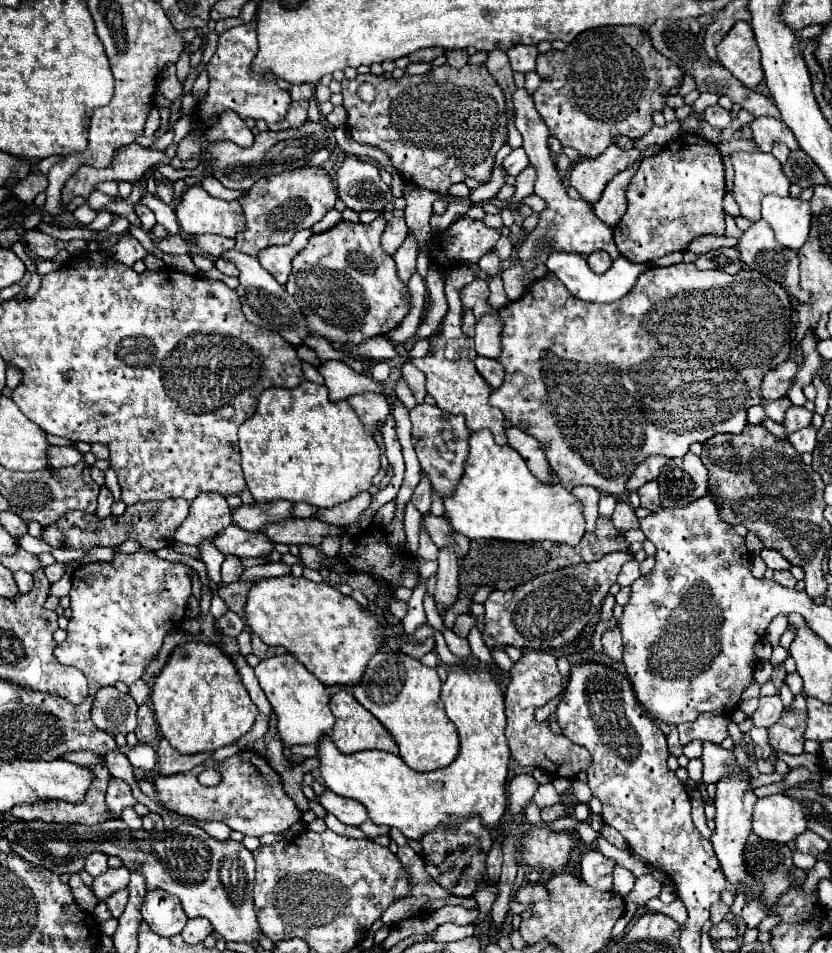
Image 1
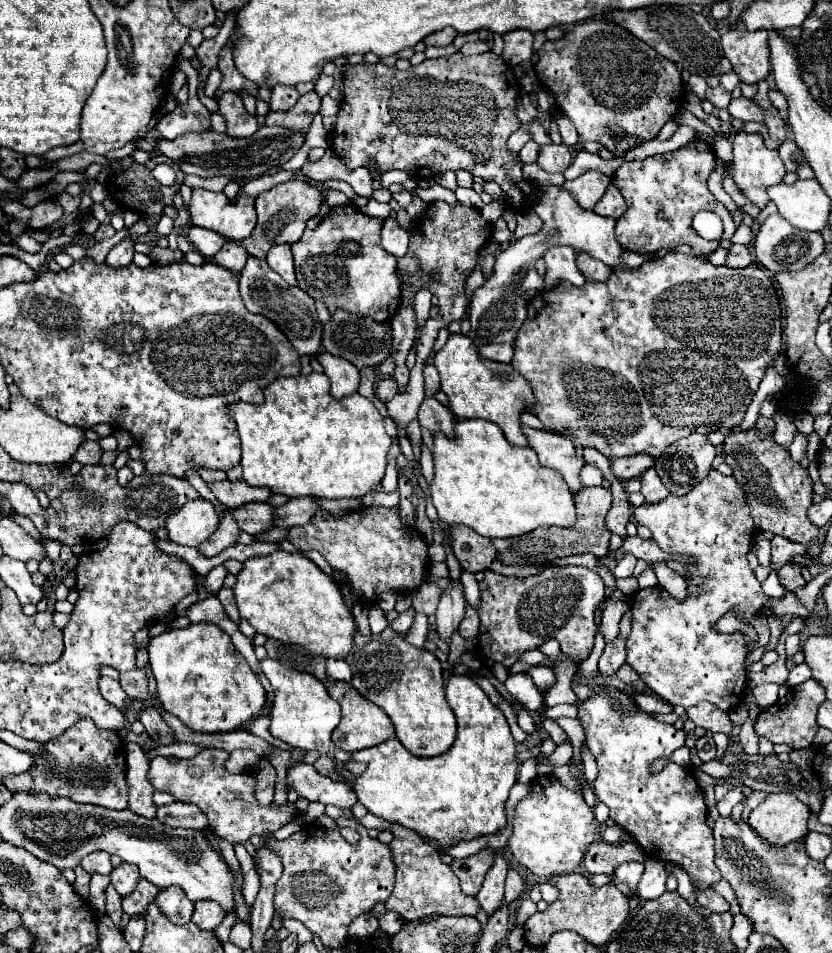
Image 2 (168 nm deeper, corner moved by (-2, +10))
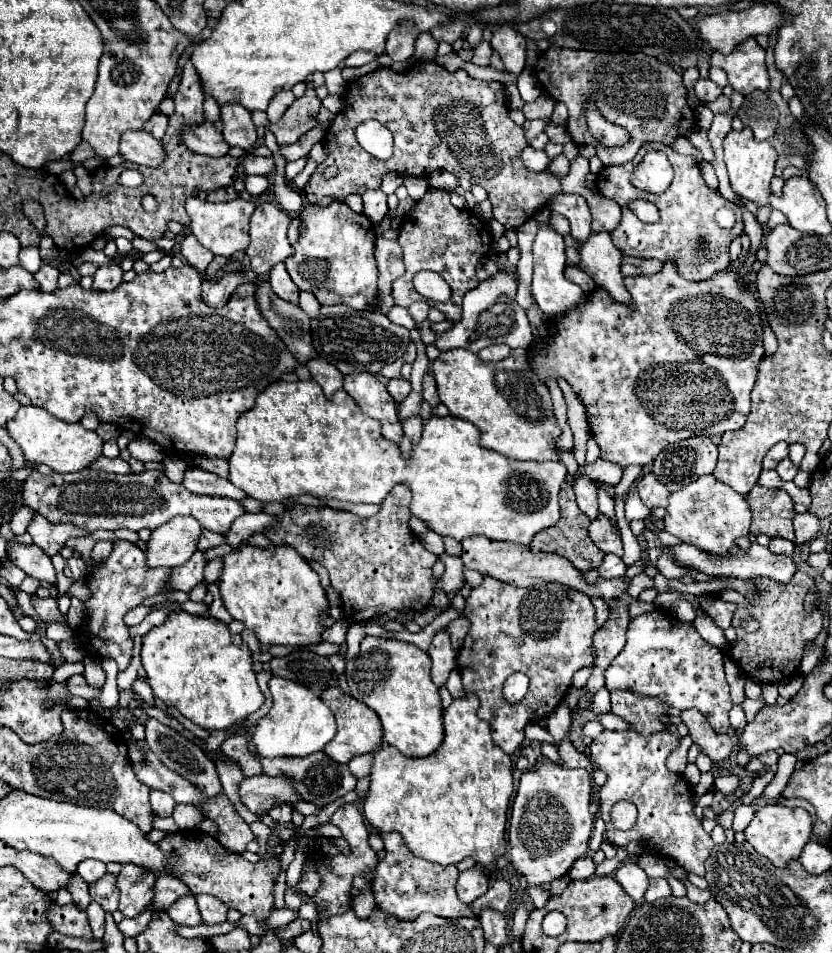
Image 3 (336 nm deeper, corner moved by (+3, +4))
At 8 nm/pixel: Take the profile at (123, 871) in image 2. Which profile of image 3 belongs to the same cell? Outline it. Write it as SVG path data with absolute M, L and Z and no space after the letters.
M122 864L118 874L118 888L120 888L120 910L126 918L136 918L146 908L150 908L154 900L154 884L156 876L134 864Z

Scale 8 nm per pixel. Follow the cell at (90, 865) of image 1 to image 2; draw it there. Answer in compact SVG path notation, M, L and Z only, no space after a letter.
M93 852L91 856L85 856L81 866L89 872L89 874L111 874L113 866L109 862L109 854L107 852Z

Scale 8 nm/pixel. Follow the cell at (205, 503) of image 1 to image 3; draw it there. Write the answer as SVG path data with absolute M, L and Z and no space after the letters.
M172 518L160 528L152 530L146 548L146 566L150 568L176 568L190 560L196 542L204 528L194 518Z

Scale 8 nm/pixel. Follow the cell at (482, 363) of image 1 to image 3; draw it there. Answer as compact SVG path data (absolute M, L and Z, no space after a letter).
M494 344L494 346L488 346L488 348L482 348L478 352L478 356L486 362L496 362L496 360L502 360L510 354L510 348L506 344Z

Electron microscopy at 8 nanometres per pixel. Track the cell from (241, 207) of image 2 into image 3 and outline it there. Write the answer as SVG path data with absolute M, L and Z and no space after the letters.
M188 198L186 200L186 212L190 216L190 230L198 238L198 242L208 248L216 256L232 256L234 252L246 250L248 248L248 222L254 212L256 204L246 202L242 198L236 198L232 202L218 202L212 204L202 198Z

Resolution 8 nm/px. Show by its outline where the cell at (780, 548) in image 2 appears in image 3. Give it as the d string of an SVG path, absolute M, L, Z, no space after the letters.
M770 538L770 546L768 546L774 554L788 554L792 556L794 552L794 542L786 540L786 538Z

